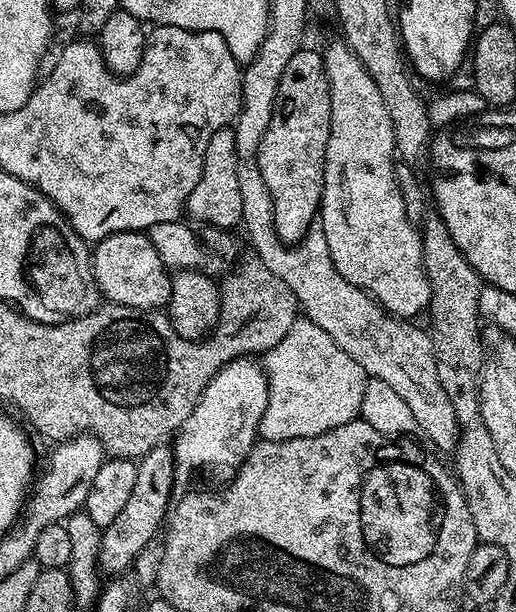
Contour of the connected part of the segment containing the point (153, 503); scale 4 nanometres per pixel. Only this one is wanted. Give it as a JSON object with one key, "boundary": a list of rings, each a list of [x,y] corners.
{"boundary":[[[161,444],[154,447],[145,458],[139,459],[136,471],[138,481],[135,482],[130,492],[130,500],[126,503],[126,508],[122,508],[122,513],[116,517],[114,524],[103,527],[102,530],[100,569],[105,575],[112,574],[108,576],[123,575],[120,573],[127,566],[129,569],[135,563],[137,556],[157,541],[174,502],[172,489],[177,489],[178,483],[176,461],[172,455],[171,445]]]}

